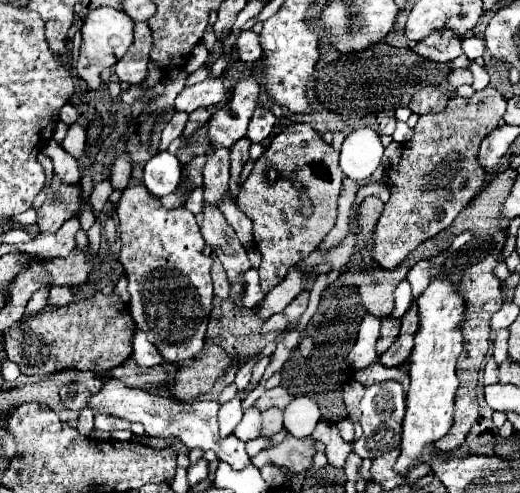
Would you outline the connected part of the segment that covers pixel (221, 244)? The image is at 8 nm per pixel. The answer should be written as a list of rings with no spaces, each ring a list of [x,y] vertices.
[[[203,206],[205,222],[201,226],[201,234],[209,246],[213,246],[217,258],[221,260],[229,284],[231,294],[229,298],[235,302],[235,306],[241,306],[239,300],[243,298],[243,276],[247,268],[251,268],[251,262],[247,258],[247,250],[241,246],[235,230],[227,224],[225,216],[215,206]]]

